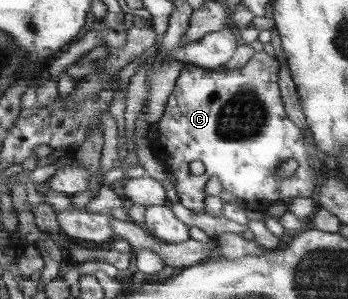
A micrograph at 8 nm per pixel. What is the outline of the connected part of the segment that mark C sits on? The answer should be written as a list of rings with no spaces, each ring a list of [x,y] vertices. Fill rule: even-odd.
[[[264,51],[257,52],[246,66],[239,69],[212,70],[190,63],[184,65],[176,89],[167,102],[165,115],[157,122],[161,135],[149,142],[152,156],[162,161],[166,170],[177,180],[176,192],[181,207],[194,213],[204,213],[208,196],[206,184],[212,176],[220,180],[226,192],[244,200],[246,208],[256,210],[258,203],[260,206],[270,206],[278,201],[308,198],[313,194],[315,168],[311,165],[302,130],[286,112],[281,92],[281,72],[278,58],[270,57]],[[289,158],[298,161],[298,170],[290,178],[277,178],[276,169]],[[194,160],[200,160],[205,166],[201,175],[190,172],[190,164]]]

